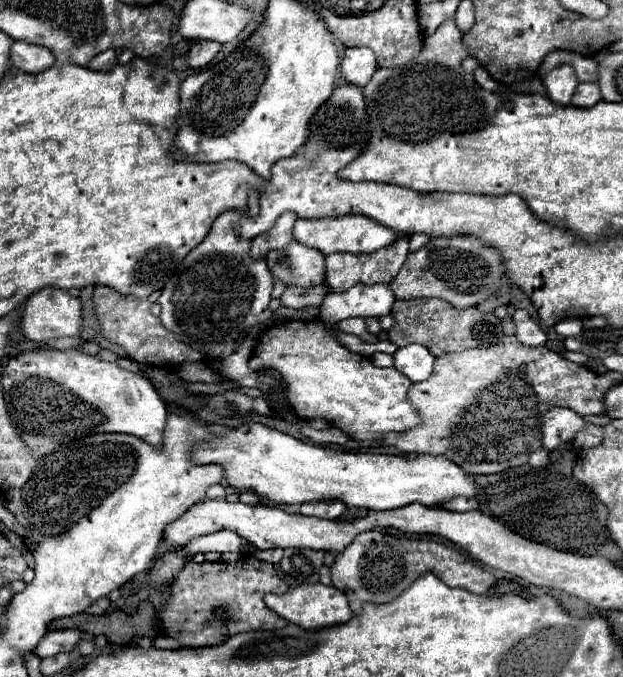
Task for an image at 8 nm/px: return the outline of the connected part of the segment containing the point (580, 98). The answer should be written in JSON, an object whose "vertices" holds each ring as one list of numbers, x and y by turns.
{"vertices":[[580,83,572,97,574,107,592,107,600,101,600,87,596,83]]}

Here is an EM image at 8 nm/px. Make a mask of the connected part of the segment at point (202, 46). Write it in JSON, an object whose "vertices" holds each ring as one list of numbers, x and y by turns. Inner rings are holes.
{"vertices":[[198,41,192,45,190,53,188,53,188,65,192,69,204,69,220,51,220,43,214,41]]}

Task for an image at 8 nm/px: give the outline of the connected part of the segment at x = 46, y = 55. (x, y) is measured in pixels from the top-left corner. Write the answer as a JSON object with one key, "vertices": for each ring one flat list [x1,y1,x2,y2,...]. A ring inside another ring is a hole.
{"vertices":[[16,41,12,47,12,65,26,73,44,71,52,63,54,63,54,53,42,45,30,45,30,43]]}

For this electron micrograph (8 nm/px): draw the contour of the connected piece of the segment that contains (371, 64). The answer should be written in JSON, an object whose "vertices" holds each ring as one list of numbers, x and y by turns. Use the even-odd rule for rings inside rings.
{"vertices":[[366,47,346,49,346,55,342,59,342,75,348,83,364,87,372,79,372,73,376,69,378,69,376,57,370,49]]}

